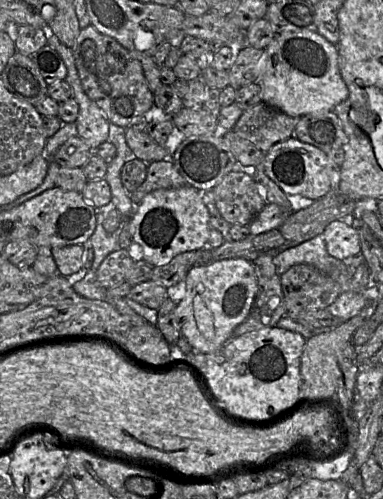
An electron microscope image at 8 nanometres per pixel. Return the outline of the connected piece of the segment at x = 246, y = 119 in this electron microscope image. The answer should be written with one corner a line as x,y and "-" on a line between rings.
260,102
243,111
232,131
266,153
274,144
293,136
298,120

